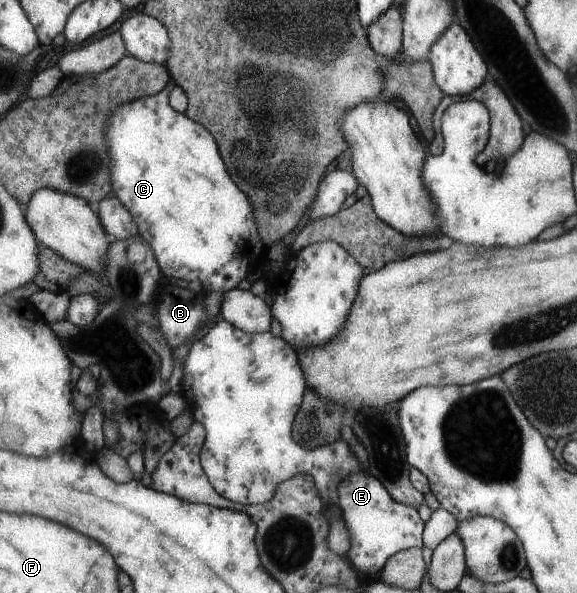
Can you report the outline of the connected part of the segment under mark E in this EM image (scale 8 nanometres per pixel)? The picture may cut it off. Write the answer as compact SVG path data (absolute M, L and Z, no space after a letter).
M363 472L350 473L337 488L342 520L350 541L350 548L344 557L353 568L357 568L357 572L368 577L377 575L387 560L397 552L411 548L422 549L425 523L417 509L397 503L378 479Z

